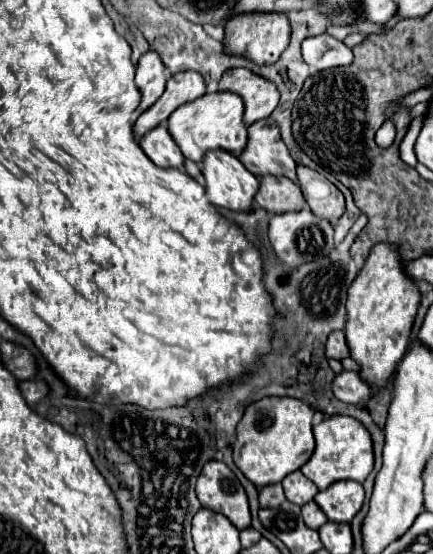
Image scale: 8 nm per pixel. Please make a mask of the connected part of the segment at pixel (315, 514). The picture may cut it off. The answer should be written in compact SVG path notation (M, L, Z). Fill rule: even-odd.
M315 501L303 505L303 519L305 519L305 525L311 529L319 529L321 525L327 523L325 513L319 509L319 505L315 505Z

